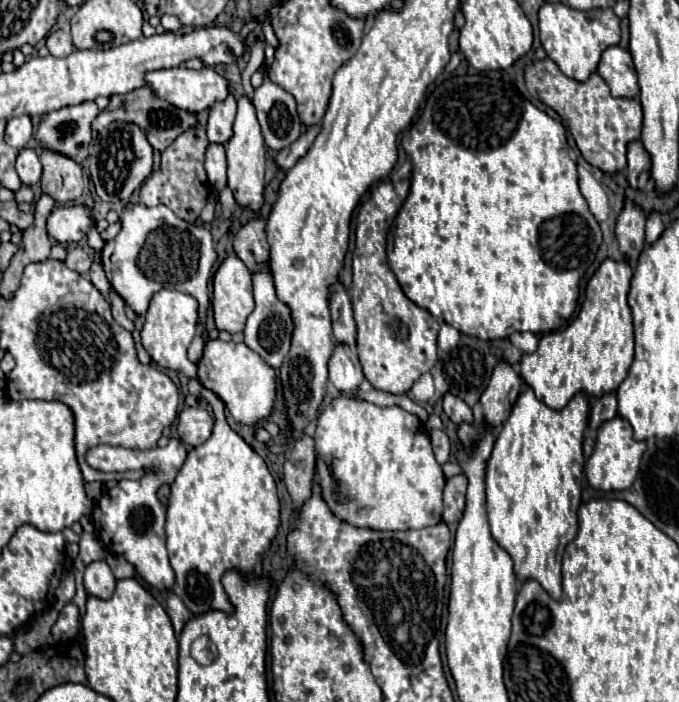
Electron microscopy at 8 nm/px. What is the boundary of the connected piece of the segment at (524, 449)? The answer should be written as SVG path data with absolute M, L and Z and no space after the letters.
M525 388L517 398L511 416L503 424L503 430L495 442L491 458L485 470L485 496L487 514L493 540L511 556L515 578L519 582L537 580L543 590L561 600L561 556L567 544L577 534L577 510L581 504L581 480L583 480L583 430L587 428L589 402L583 394L577 394L563 410L551 410Z

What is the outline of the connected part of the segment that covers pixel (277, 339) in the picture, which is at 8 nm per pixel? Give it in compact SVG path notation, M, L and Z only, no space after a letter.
M269 270L253 274L253 294L255 294L255 310L249 314L247 324L245 324L245 344L253 352L257 352L271 368L279 370L291 344L291 334L293 334L291 312L287 310L287 306L283 306L283 302L277 300L273 276Z

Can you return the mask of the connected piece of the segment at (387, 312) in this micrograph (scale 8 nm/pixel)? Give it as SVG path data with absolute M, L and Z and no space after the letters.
M383 180L373 188L371 198L363 203L357 214L357 238L352 258L352 284L351 302L353 302L353 314L357 322L357 352L363 366L365 378L377 388L391 394L405 394L411 390L415 380L433 368L437 362L437 332L439 324L437 320L417 304L413 304L401 290L397 278L393 276L389 264L387 264L387 234L399 212L399 208L407 198L410 190L409 180Z

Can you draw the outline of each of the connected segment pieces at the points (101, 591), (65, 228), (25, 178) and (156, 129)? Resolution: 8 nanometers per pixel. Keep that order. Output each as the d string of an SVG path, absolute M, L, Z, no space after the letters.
M99 560L99 562L93 562L87 566L85 570L85 578L83 578L83 584L85 584L85 590L89 596L95 596L95 598L111 598L113 592L115 592L115 586L117 586L117 580L113 576L113 572L109 570L107 562Z
M59 206L49 214L47 234L57 244L79 242L93 222L93 214L85 206Z
M23 148L17 156L17 162L15 162L15 170L21 178L21 182L25 186L35 186L39 184L41 180L41 174L43 174L43 168L41 168L41 160L37 156L35 150L29 150L29 148Z
M149 86L133 90L131 94L111 96L109 106L99 114L99 118L95 118L93 130L99 132L99 130L107 128L111 122L133 122L133 124L137 124L145 132L147 142L153 146L155 152L163 152L181 132L187 132L187 130L197 126L197 118L195 118L193 112L179 110L173 104L161 100L159 96L155 96L155 92Z

